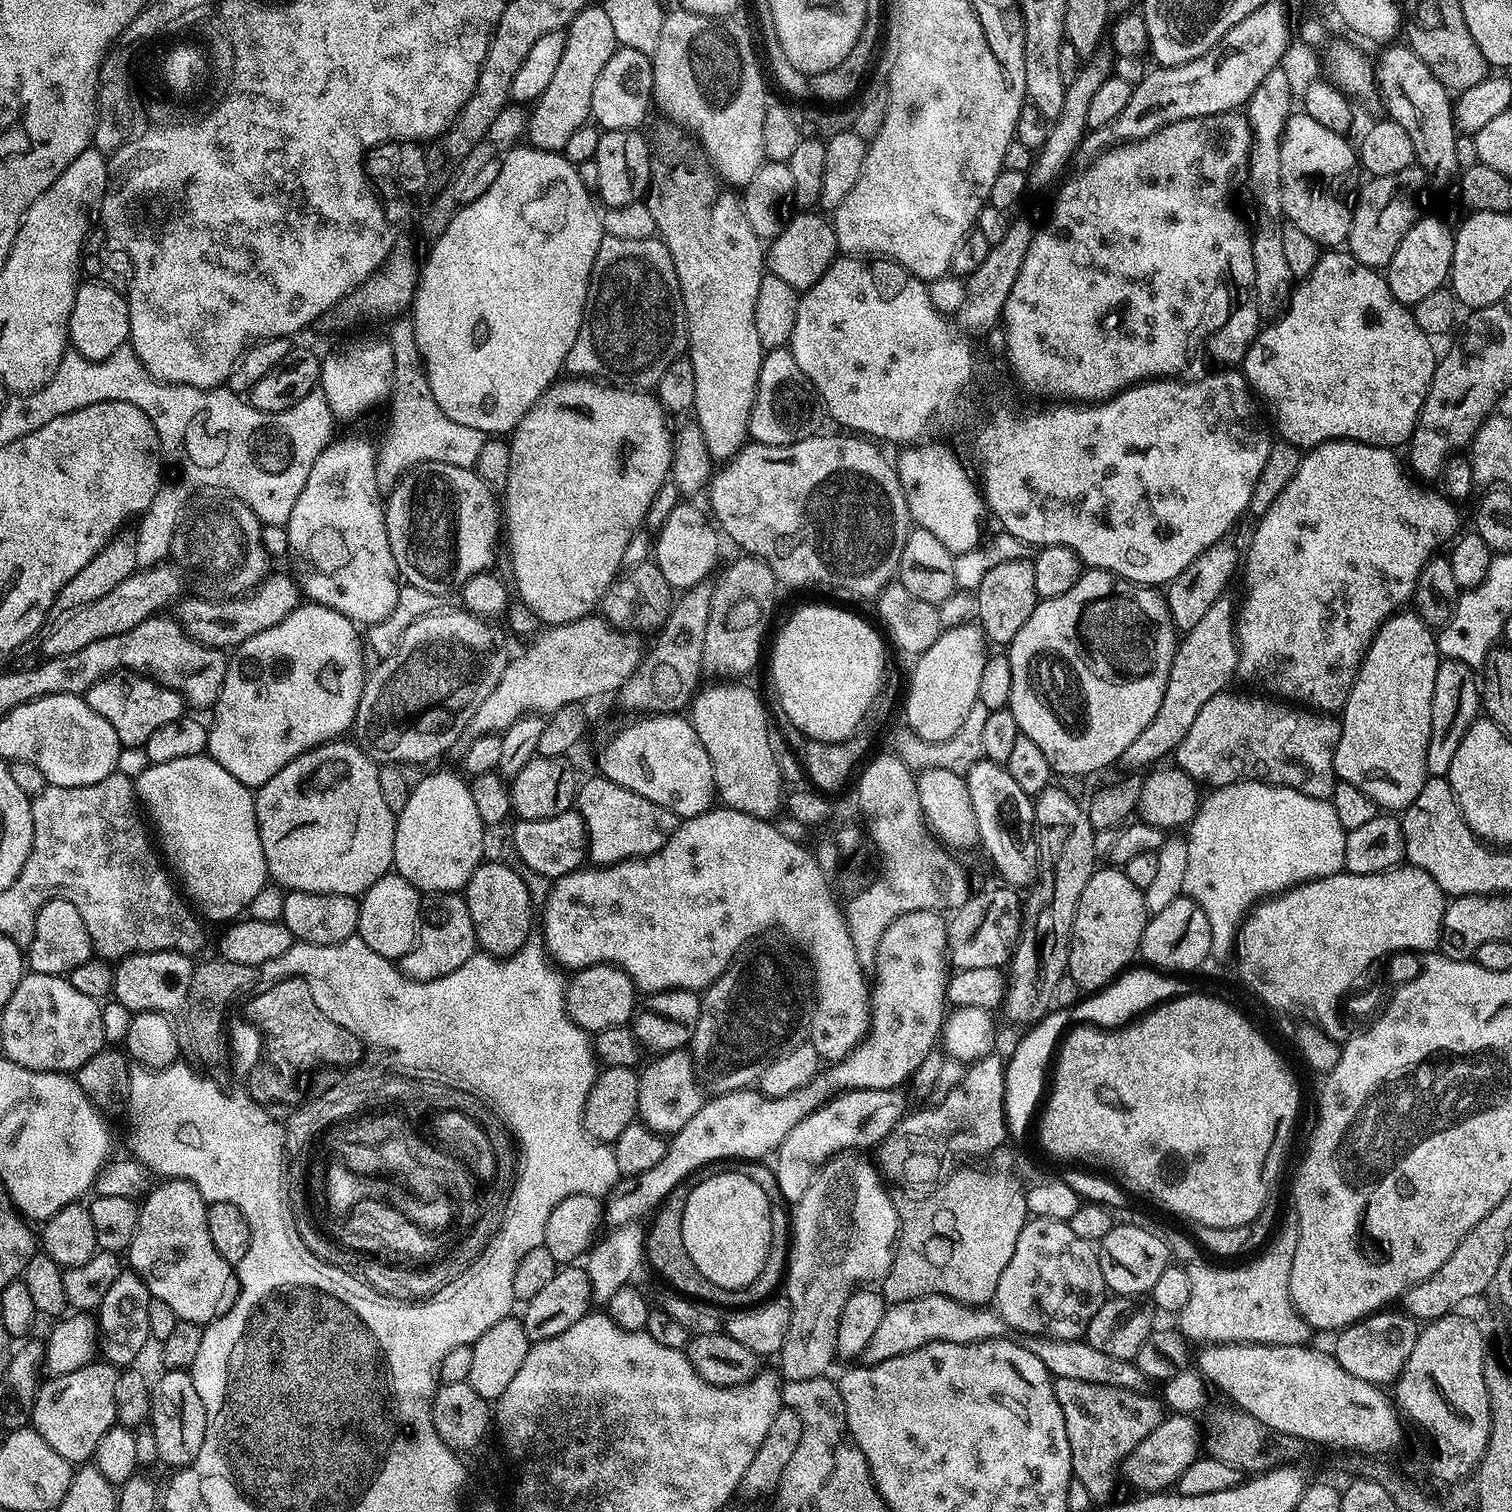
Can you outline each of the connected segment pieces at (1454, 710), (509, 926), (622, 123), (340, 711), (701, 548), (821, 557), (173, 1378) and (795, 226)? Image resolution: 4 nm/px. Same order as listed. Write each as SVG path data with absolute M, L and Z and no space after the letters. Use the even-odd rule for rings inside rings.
M1441 659L1438 674L1434 678L1434 698L1430 718L1430 742L1426 750L1426 766L1429 776L1447 777L1450 762L1466 730L1478 718L1482 708L1482 692L1478 687L1478 676L1473 668L1457 660Z
M482 862L474 870L462 895L470 910L470 922L474 922L477 945L489 956L507 958L529 943L534 894L528 888L527 879L520 877L510 865L488 863Z
M617 47L615 54L606 62L602 74L598 74L598 82L594 86L594 98L590 98L592 107L591 119L601 129L614 130L639 129L640 123L648 116L648 107L653 107L652 58L649 53L633 48Z
M304 602L301 603L299 608L296 608L290 614L286 614L286 618L282 618L282 622L278 622L278 626L270 626L270 630L262 630L262 634L254 634L254 638L246 638L246 642L242 642L237 648L231 649L228 656L226 678L222 682L222 690L218 694L214 711L211 713L213 716L212 720L210 719L211 727L208 730L207 755L216 760L218 766L230 770L230 774L234 774L234 778L238 778L238 782L242 782L247 788L259 790L263 784L270 782L270 778L274 778L274 774L278 774L278 770L282 770L282 766L294 762L294 758L298 758L311 748L318 747L319 744L327 744L330 740L343 737L345 735L344 731L347 728L349 731L356 723L358 702L364 692L366 679L364 652L360 649L362 636L361 634L359 636L356 631L358 631L358 628L352 619L343 616L338 610L328 608L324 604Z
M681 502L676 505L674 510L670 510L670 518L666 518L666 522L654 540L654 562L662 570L666 582L673 590L687 590L693 588L695 584L701 583L707 577L704 575L711 570L712 563L720 554L721 537L718 535L717 529L710 523L709 517L707 515L704 517L692 504L695 503Z
M817 434L806 438L802 442L793 444L758 444L755 442L745 443L744 447L723 465L724 468L713 475L707 489L706 497L712 503L711 515L716 515L715 523L719 531L725 537L729 536L738 547L741 553L755 556L756 559L766 562L770 570L776 575L781 585L789 584L792 588L804 588L807 584L825 584L828 588L845 588L856 596L879 597L880 591L886 585L893 583L894 577L900 570L900 559L902 550L906 546L906 538L912 531L912 515L906 506L904 491L900 485L900 476L896 473L893 461L887 460L871 439L860 434L840 434L844 436L824 436Z
M164 1370L152 1384L152 1415L150 1429L158 1446L159 1463L169 1464L172 1470L187 1468L198 1458L206 1438L206 1406L194 1390L192 1373L188 1370Z
M800 210L792 221L785 223L775 238L766 248L766 268L771 275L782 278L786 286L796 289L803 294L838 258L836 247L836 232L832 221L827 215L816 210ZM824 215L824 216L819 216Z

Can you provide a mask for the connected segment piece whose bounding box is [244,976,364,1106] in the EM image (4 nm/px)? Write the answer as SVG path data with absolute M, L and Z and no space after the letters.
M283 977L270 988L257 991L246 1003L245 1017L266 1037L264 1062L253 1067L246 1080L246 1089L255 1101L299 1103L296 1078L300 1070L318 1067L346 1068L362 1056L364 1045L345 1027L332 1022L318 1008L317 1000L303 977Z

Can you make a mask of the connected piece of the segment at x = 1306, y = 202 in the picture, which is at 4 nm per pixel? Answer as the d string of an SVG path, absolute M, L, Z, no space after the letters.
M1297 111L1288 117L1284 134L1280 137L1280 157L1282 158L1282 190L1280 191L1280 211L1283 219L1302 234L1314 238L1314 242L1328 250L1336 250L1347 241L1352 225L1352 204L1344 195L1348 192L1348 183L1352 175L1358 172L1358 152L1348 145L1347 135L1314 122L1304 111Z

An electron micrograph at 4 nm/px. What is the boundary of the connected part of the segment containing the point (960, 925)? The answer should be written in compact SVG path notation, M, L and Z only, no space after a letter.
M1011 886L973 891L967 902L951 913L948 926L948 958L956 970L979 970L985 966L1004 968L1020 943L1022 896Z

